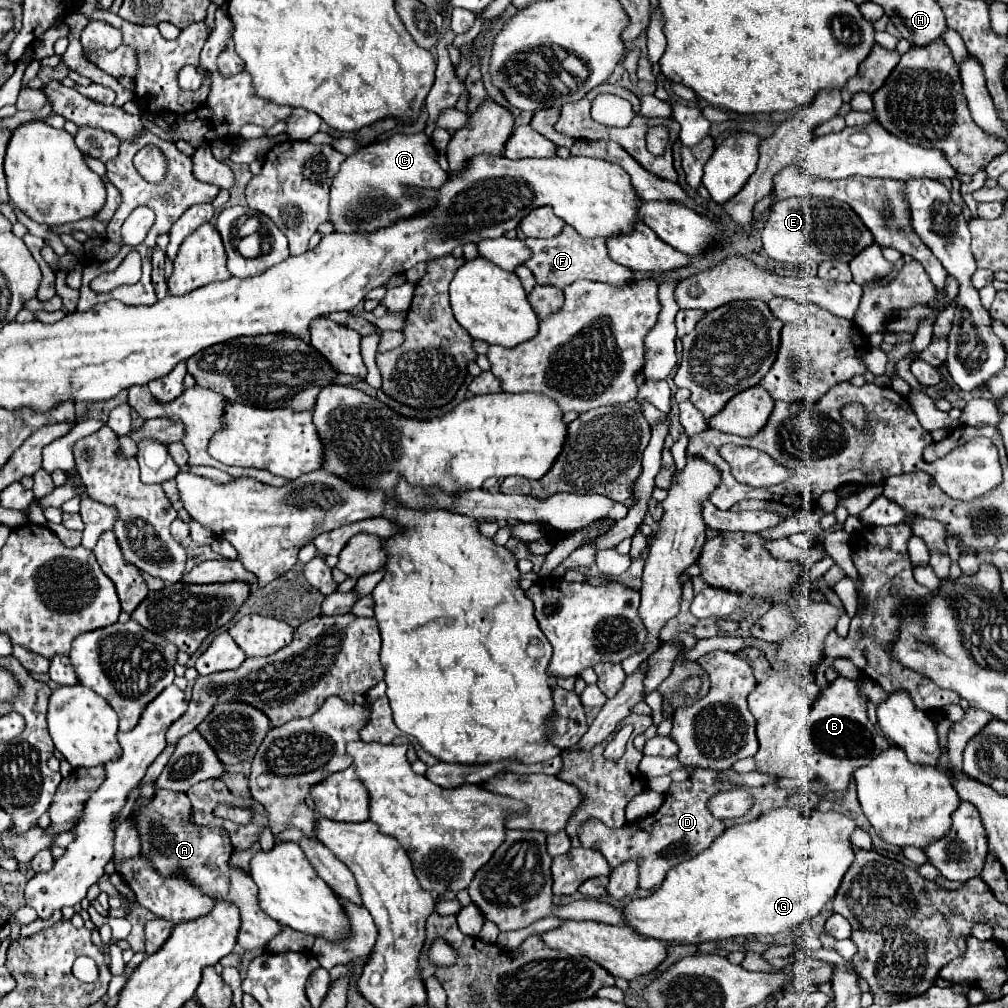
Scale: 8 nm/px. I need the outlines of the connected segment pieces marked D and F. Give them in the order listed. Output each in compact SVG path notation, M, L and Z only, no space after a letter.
M697 769L693 777L689 777L683 783L671 783L671 787L665 793L665 801L653 815L637 821L627 823L619 829L609 829L597 821L583 823L581 843L585 847L599 849L605 859L609 861L609 867L615 869L623 865L625 861L637 861L639 863L639 887L641 889L655 889L663 883L667 871L681 861L697 855L701 849L709 847L711 841L721 835L729 825L735 825L735 819L719 821L709 813L709 797L713 793L719 793L729 783L723 783L717 779L715 771L711 769Z
M565 225L561 233L557 233L557 237L525 239L525 241L531 249L531 257L529 261L525 261L525 267L533 271L537 283L549 283L565 289L575 279L593 279L611 285L625 285L635 277L631 269L625 269L623 265L615 265L615 261L607 255L607 247L605 241L601 241L601 237L597 239L581 237L571 225Z

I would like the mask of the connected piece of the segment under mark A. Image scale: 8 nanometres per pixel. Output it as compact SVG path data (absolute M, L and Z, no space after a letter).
M157 789L153 801L149 801L149 805L145 805L145 809L133 817L133 825L137 825L137 833L141 835L141 853L153 861L157 873L163 877L181 873L213 901L229 901L231 905L237 905L241 913L237 943L247 951L263 953L265 945L281 931L281 925L277 925L277 921L261 911L257 903L257 887L249 873L231 863L233 845L225 829L197 825L193 821L193 807L189 797L185 793L173 793L165 789Z

